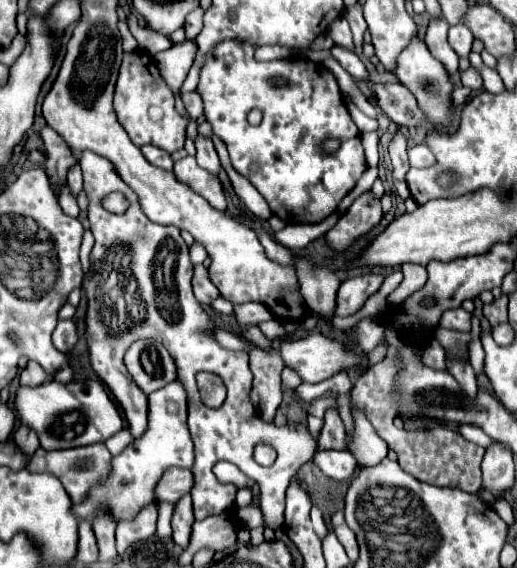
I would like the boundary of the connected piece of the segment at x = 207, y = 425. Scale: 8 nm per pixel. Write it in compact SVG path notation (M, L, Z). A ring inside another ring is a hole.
M85 151L83 157L81 157L81 171L83 171L83 191L87 193L87 199L89 199L89 207L87 207L89 225L91 225L93 237L95 237L95 245L93 245L93 251L91 251L91 273L95 273L95 275L85 275L85 279L83 279L83 291L87 295L85 339L87 339L89 361L91 361L93 371L109 387L109 391L113 393L113 397L121 405L131 435L135 437L135 433L137 433L137 437L139 437L147 427L147 395L141 393L141 389L137 389L137 385L133 385L133 379L129 377L129 373L125 373L123 357L125 357L125 349L129 349L129 345L137 339L161 341L169 349L171 357L175 359L177 375L179 375L181 383L185 385L187 401L189 401L189 431L191 431L191 439L193 439L193 445L195 445L195 463L191 467L193 477L195 477L195 485L191 489L195 519L199 521L199 519L211 517L215 513L223 513L225 509L233 507L239 487L233 485L233 483L227 483L227 485L219 483L215 479L213 471L211 471L215 463L229 461L229 463L237 465L247 477L255 479L257 485L261 487L261 511L263 511L265 527L269 527L273 531L281 529L283 527L283 509L285 509L285 489L289 487L289 481L299 471L299 467L313 457L313 453L317 449L317 439L311 437L307 427L301 427L301 425L277 427L275 423L261 421L257 409L253 407L253 403L249 399L251 397L253 375L251 375L251 369L249 369L247 353L227 351L209 337L209 327L213 323L211 323L211 319L207 317L207 313L203 311L203 307L199 305L199 301L193 295L193 289L191 289L193 263L189 259L189 249L187 249L185 241L179 235L179 229L151 223L141 211L137 195L115 173L113 165L107 159L103 159L103 157L99 157L91 151ZM113 191L123 193L129 201L129 209L123 215L111 213L103 207L105 197ZM199 371L213 371L213 373L221 375L221 379L225 381L227 399L221 407L211 409L211 407L203 405L203 401L199 399L199 389L197 389L197 383L195 383L195 375ZM257 443L273 445L273 449L277 451L275 465L263 469L261 465L257 465L253 461L253 449L255 449Z

